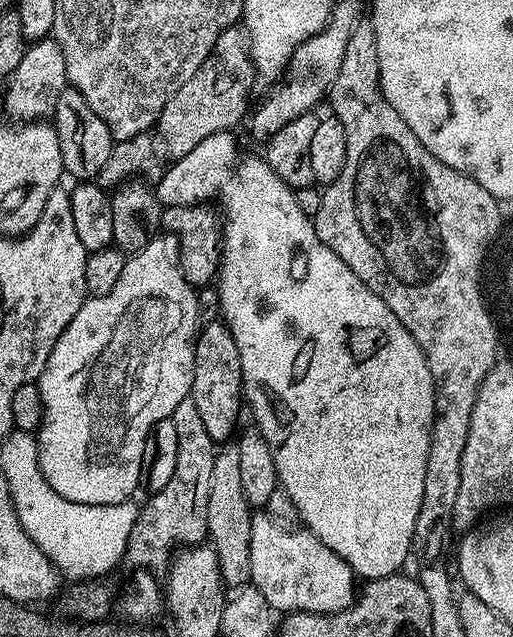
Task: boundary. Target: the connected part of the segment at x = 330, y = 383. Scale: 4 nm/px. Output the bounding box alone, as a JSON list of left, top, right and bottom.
[154,131,436,581]

